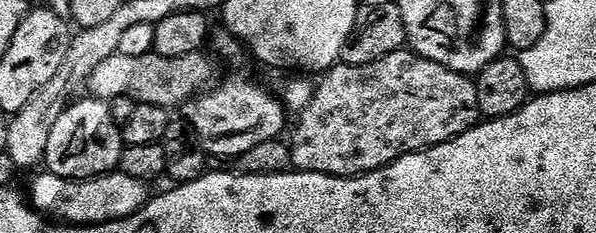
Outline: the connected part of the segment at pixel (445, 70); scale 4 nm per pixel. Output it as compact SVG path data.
M401 49L374 61L370 65L361 67L345 67L337 65L323 76L321 83L315 84L316 92L310 101L310 105L305 111L299 112L296 123L296 132L290 138L292 149L292 167L298 171L317 171L323 175L334 175L338 179L350 179L358 175L369 175L371 171L382 169L390 165L396 159L404 155L413 155L415 151L427 151L429 147L437 147L443 143L450 143L457 139L462 133L466 133L470 128L481 122L482 116L478 109L478 89L475 82L467 75L460 75L457 71L451 71L449 67L438 65L429 59L423 59L411 49Z

